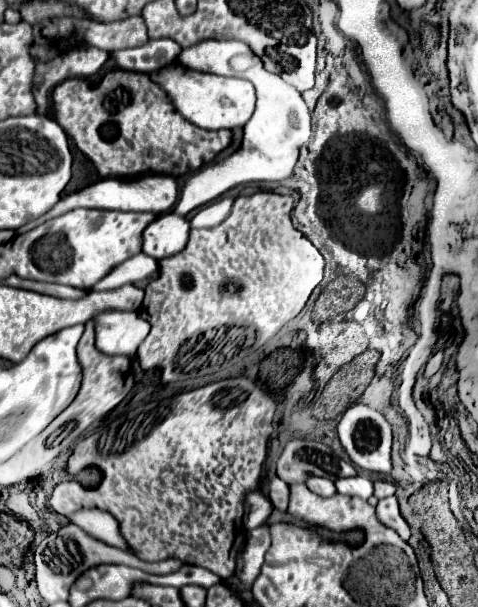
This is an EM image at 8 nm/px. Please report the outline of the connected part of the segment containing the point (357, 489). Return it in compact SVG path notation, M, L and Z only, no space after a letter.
M355 476L355 478L339 478L335 482L337 492L345 496L359 496L367 500L373 494L373 480L369 476Z

